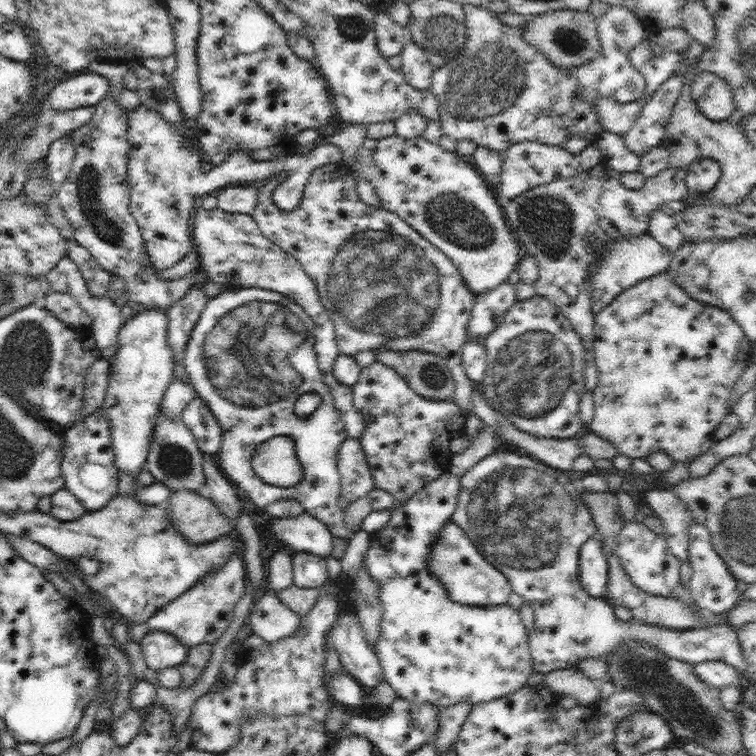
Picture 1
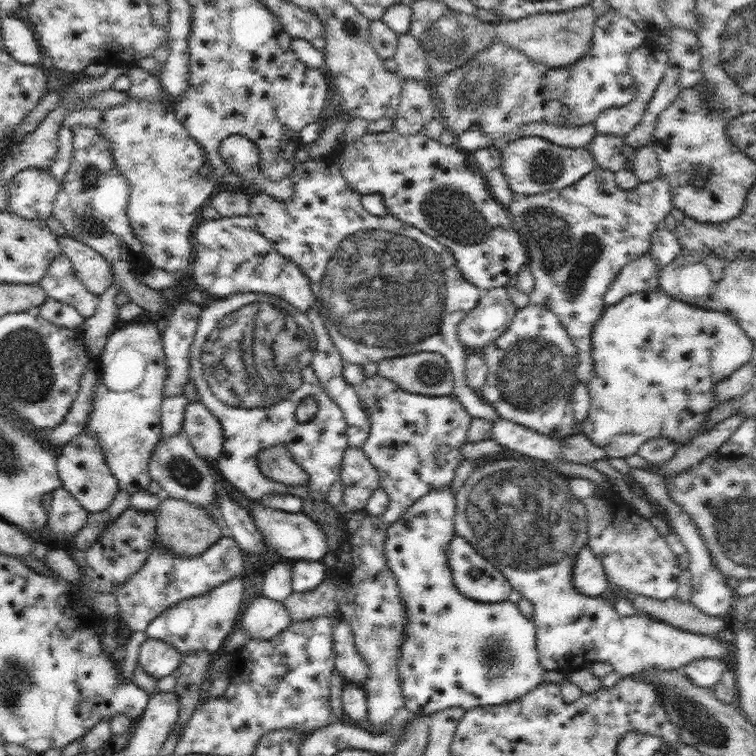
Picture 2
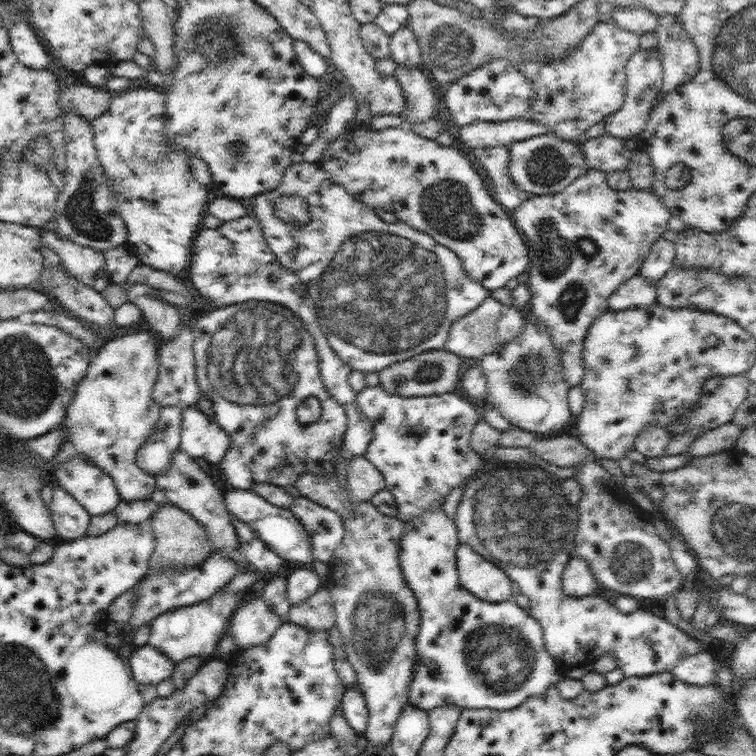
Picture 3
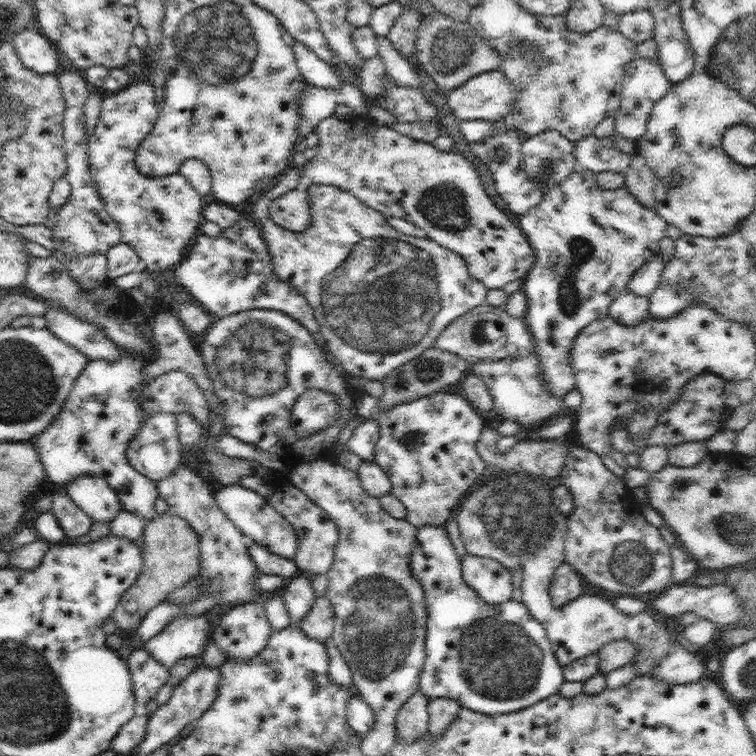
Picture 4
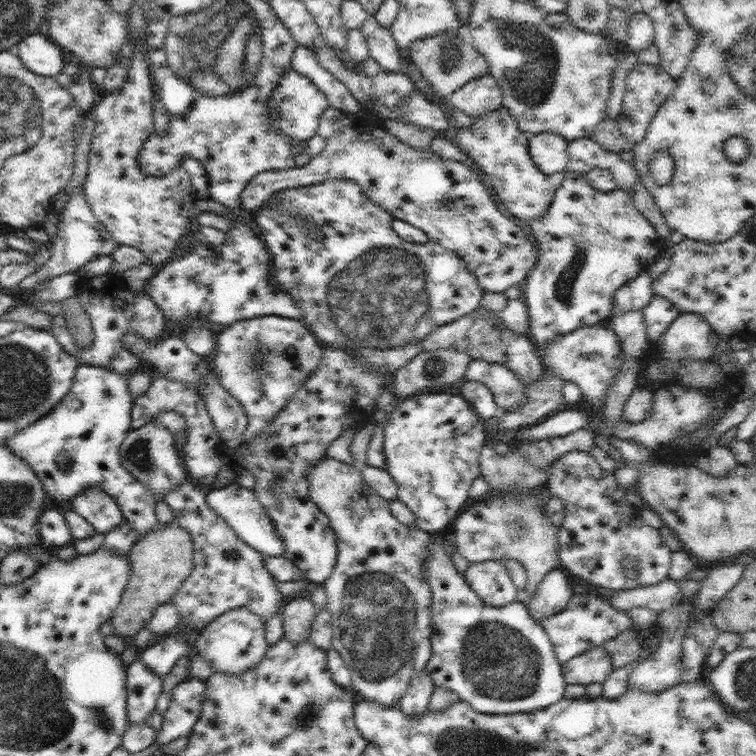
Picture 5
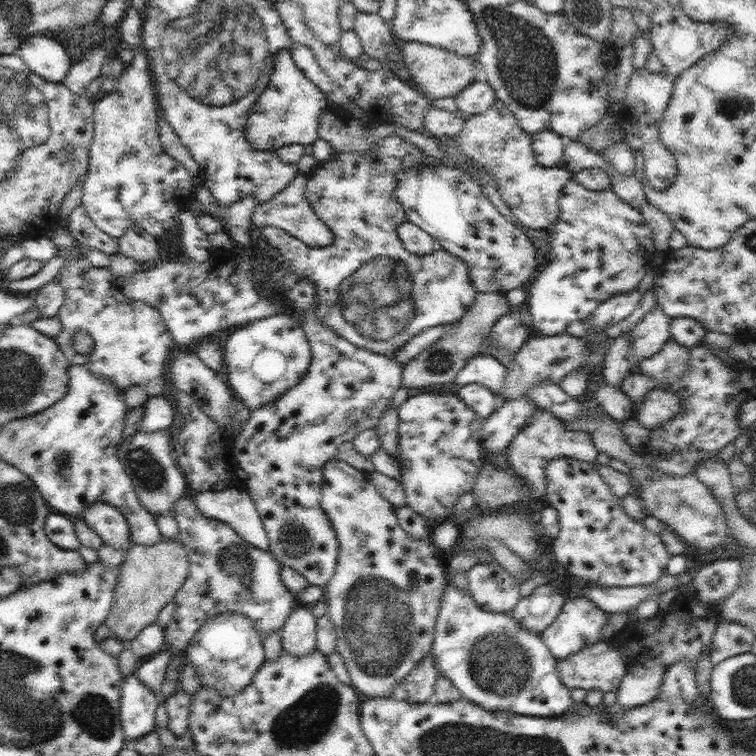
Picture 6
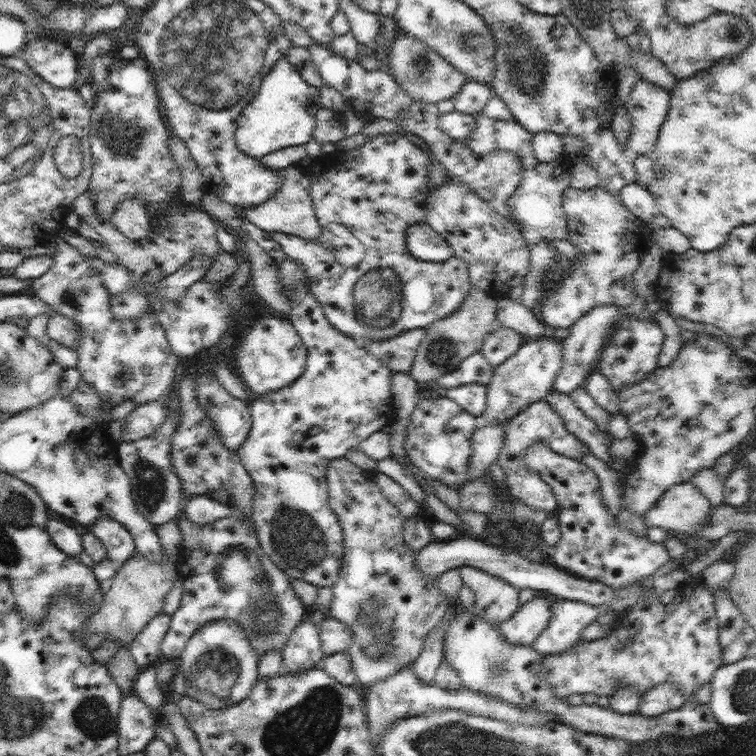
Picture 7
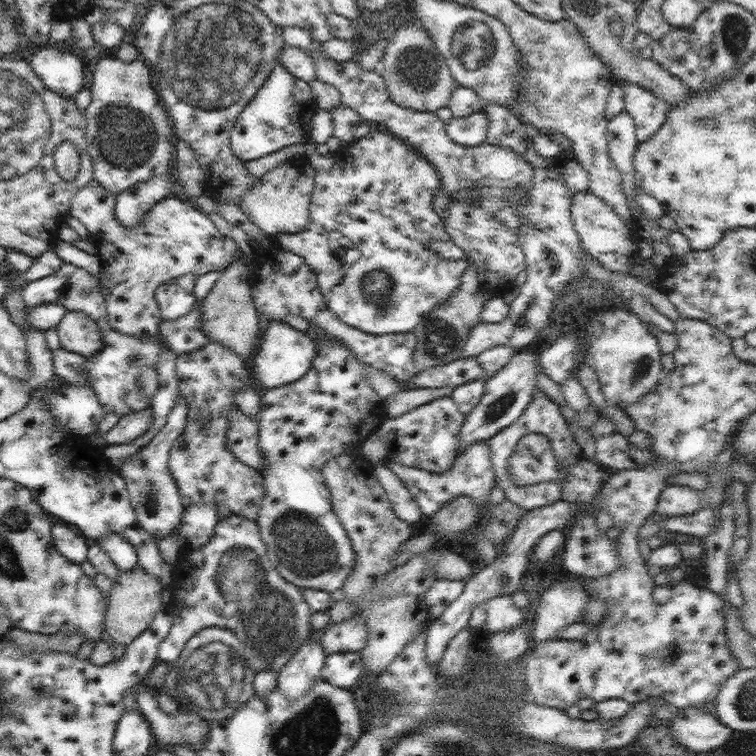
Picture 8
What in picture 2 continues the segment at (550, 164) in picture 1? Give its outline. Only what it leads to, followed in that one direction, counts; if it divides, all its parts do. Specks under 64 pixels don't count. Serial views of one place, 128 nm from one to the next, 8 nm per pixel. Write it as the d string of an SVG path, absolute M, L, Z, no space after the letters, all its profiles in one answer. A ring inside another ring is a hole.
M523 136L509 141L502 148L501 168L514 192L534 195L549 190L562 190L584 178L597 164L586 147L564 148L538 136Z

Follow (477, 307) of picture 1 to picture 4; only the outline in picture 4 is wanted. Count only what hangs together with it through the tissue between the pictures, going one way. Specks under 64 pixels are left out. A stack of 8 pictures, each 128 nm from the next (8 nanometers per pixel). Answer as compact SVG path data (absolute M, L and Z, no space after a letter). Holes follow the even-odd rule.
M485 300L445 327L437 336L435 347L474 364L485 359L512 360L520 356L528 356L535 350L535 341L524 318L514 318L504 308L491 305Z

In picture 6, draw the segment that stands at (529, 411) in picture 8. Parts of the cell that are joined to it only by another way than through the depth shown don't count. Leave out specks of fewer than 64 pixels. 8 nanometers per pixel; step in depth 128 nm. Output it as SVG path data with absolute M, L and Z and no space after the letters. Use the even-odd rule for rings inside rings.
M538 409L524 424L518 434L510 441L506 452L507 466L522 477L526 485L527 498L545 499L548 479L546 479L545 466L550 460L558 457L574 457L586 462L594 462L599 450L594 446L591 433L588 431L570 430L565 423L554 416L550 411Z

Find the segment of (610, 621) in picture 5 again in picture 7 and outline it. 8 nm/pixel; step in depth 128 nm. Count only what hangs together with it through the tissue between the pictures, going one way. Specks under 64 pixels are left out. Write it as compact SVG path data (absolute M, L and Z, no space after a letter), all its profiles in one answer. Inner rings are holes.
M554 599L550 620L533 642L542 655L566 651L580 642L580 634L600 615L599 608L579 600Z

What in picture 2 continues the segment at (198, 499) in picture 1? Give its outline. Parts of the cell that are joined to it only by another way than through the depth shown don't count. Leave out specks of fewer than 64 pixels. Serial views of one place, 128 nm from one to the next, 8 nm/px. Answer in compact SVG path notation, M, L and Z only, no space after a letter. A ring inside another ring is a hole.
M169 497L162 500L155 513L157 541L176 553L178 557L196 557L206 552L212 544L215 544L224 536L224 527L217 520L212 519L212 515L198 505L186 500L180 500Z

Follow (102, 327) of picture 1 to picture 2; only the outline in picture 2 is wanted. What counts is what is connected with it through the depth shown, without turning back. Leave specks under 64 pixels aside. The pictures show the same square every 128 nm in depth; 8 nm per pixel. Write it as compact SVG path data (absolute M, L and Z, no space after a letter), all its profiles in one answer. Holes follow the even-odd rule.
M68 254L58 255L47 271L39 284L48 297L71 304L86 318L96 312L98 295L92 294L80 281Z

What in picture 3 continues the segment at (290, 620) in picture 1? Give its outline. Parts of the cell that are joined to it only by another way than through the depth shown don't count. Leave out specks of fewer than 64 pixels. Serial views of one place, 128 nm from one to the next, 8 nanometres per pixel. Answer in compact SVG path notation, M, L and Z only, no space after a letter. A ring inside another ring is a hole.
M259 597L237 607L226 633L233 636L238 648L245 649L265 643L280 626L280 615Z

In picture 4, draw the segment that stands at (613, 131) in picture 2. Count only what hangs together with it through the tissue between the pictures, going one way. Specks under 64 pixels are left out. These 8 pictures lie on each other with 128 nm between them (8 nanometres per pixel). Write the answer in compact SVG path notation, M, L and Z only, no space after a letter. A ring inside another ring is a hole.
M637 56L625 67L623 89L618 110L615 111L615 131L632 141L638 140L646 132L647 122L655 102L670 90L671 83L662 71L659 62Z

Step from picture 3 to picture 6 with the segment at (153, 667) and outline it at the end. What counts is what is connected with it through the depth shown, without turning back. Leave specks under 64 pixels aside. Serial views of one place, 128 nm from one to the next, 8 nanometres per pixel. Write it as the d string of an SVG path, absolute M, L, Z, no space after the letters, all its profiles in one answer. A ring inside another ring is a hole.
M137 674L123 679L119 715L126 747L133 740L156 730L155 714L160 699L161 697L156 696Z

